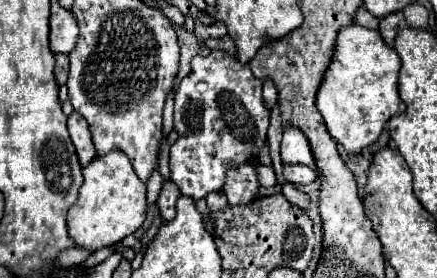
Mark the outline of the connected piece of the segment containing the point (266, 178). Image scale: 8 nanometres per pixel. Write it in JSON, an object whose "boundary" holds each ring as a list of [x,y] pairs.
{"boundary":[[[259,165],[259,167],[257,167],[257,175],[259,175],[259,183],[261,183],[263,187],[273,187],[273,185],[275,185],[275,173],[273,173],[273,167]]]}

